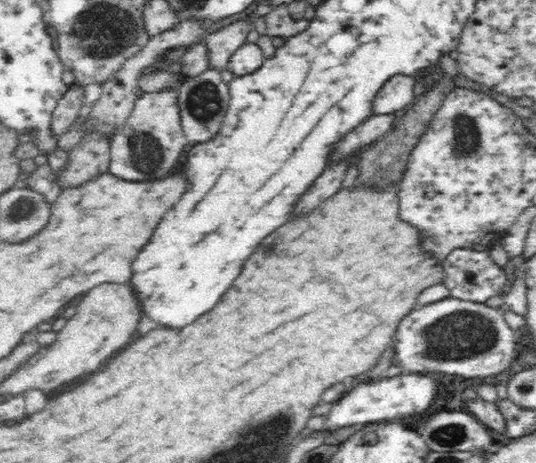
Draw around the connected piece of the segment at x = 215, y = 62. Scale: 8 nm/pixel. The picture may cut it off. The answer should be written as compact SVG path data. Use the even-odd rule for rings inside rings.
M247 17L234 20L206 36L203 43L207 47L207 69L217 72L227 69L230 56L246 43L250 23Z

